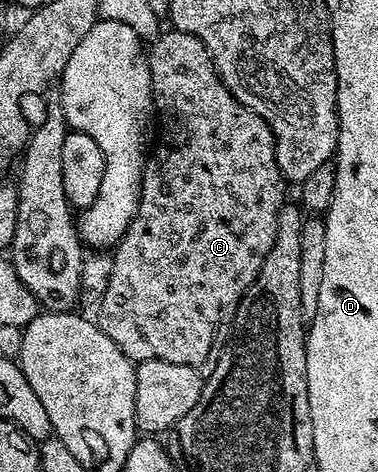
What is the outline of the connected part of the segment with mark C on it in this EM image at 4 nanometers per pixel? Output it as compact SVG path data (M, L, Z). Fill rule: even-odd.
M174 29L164 30L157 38L150 40L149 54L147 56L147 64L149 65L149 73L151 74L151 102L153 104L154 114L159 115L159 119L163 122L163 128L159 131L159 144L154 144L153 150L148 154L143 165L143 180L139 186L139 204L135 210L134 217L131 218L131 224L127 226L127 232L123 238L119 240L113 251L113 273L109 273L109 285L105 289L105 297L101 297L101 301L97 304L97 322L100 329L105 333L105 337L109 337L109 341L113 341L113 345L117 345L117 349L121 349L121 353L125 353L125 357L129 357L136 364L144 363L145 361L173 361L173 365L189 365L193 369L197 369L197 373L201 376L209 376L213 373L213 369L217 369L217 361L221 357L223 347L227 344L227 339L231 336L231 326L235 320L235 314L239 308L239 302L243 300L243 294L251 288L253 281L257 277L257 273L261 269L261 261L265 261L265 253L269 253L269 249L273 249L273 237L277 237L277 217L279 211L285 202L283 196L283 187L285 188L285 180L281 169L277 165L277 157L275 156L275 138L269 129L269 125L257 113L253 113L253 109L249 109L245 105L241 105L241 101L237 101L237 97L233 97L233 93L229 93L226 85L219 80L219 74L215 71L215 66L211 60L211 54L205 49L205 45L197 37L193 37L189 33L181 33Z

